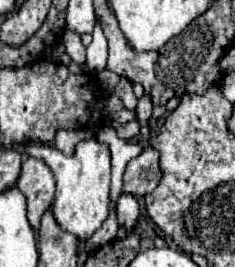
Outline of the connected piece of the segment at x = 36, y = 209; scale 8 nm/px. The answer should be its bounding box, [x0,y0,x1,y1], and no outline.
[17,157,55,231]

